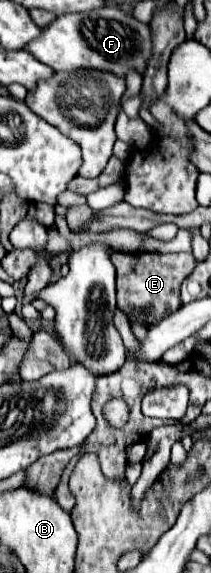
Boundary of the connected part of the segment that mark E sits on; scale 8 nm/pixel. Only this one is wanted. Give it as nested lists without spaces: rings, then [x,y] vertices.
[[[113,252],[111,254],[111,262],[117,268],[117,308],[127,314],[133,316],[137,322],[141,324],[157,324],[163,316],[179,310],[181,298],[179,298],[179,290],[183,280],[193,272],[195,268],[195,258],[193,254],[155,254],[155,252]]]

